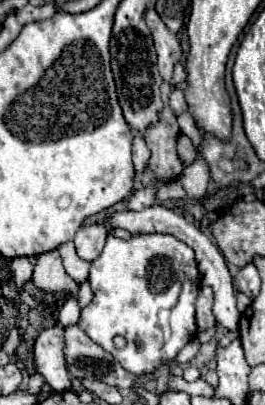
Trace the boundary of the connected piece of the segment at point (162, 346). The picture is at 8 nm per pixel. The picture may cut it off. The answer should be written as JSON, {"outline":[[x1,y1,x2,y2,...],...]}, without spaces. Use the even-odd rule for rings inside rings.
{"outline":[[110,235,100,257,92,261,88,281,94,299,82,309,78,327,134,375,170,363,198,333,194,301,200,289,200,273,192,249,172,235,134,235,130,241],[116,335,126,339,124,349,114,347]]}

